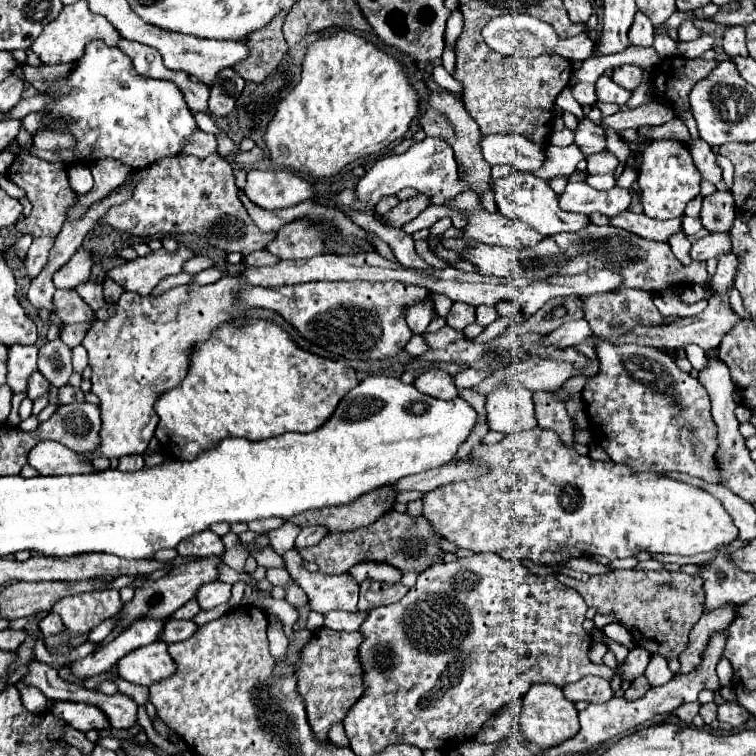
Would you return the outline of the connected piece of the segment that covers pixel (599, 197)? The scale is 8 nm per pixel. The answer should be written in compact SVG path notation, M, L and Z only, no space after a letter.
M570 182L560 196L560 208L566 212L580 212L580 214L592 214L602 212L608 218L618 216L620 212L628 210L632 200L630 190L624 188L610 188L610 190L594 190L586 182Z

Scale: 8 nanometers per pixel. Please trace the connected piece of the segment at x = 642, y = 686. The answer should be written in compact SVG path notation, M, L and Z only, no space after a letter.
M642 674L642 676L638 676L638 680L634 680L632 684L630 684L630 688L624 692L624 698L628 698L628 700L638 700L638 698L642 698L644 696L644 692L650 688L650 684L648 684L648 680L646 680L646 676Z

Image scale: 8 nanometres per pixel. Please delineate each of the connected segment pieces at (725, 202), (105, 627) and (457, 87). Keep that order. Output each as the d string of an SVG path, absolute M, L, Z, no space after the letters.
M714 192L704 198L700 212L702 226L708 232L726 232L734 222L734 198L732 192Z
M110 618L110 620L102 622L98 628L94 628L94 630L90 632L88 642L102 642L102 640L112 632L112 628L114 628L114 618Z
M436 66L432 74L434 74L434 80L436 80L444 90L450 90L450 92L454 92L454 94L460 94L460 92L462 92L462 84L456 82L456 80L452 78L452 74L448 74L442 66Z

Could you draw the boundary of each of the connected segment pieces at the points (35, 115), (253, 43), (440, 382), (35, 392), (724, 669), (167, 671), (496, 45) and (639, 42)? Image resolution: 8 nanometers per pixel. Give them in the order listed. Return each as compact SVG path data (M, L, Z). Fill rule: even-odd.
M31 112L30 114L26 115L22 121L26 131L33 136L40 129L42 115L40 112Z
M280 14L272 20L272 24L268 24L266 28L262 28L260 32L254 32L250 38L246 38L244 42L250 46L250 56L244 62L238 62L234 66L234 70L248 82L260 84L264 82L264 78L276 70L276 66L280 64L282 56L286 54L288 46L286 40L282 36L282 24L284 24L284 16Z
M430 368L430 370L422 372L420 376L416 376L416 380L412 384L422 394L442 398L442 400L452 400L452 396L458 394L452 376L444 370L438 370L438 368Z
M34 372L34 376L30 376L30 384L28 384L28 398L36 400L40 398L44 392L48 392L50 384L46 382L46 378L40 372Z
M722 658L720 662L718 662L718 678L720 678L720 684L722 686L730 686L730 680L732 680L732 666L730 666L730 662L726 660L726 658Z
M152 642L118 660L118 672L132 684L150 686L158 680L170 678L176 672L176 664L164 642Z
M510 12L510 14L492 18L484 26L482 36L492 50L506 54L506 56L520 56L520 58L536 58L540 54L558 54L558 56L570 58L570 60L586 60L592 56L592 50L594 50L594 42L586 34L578 34L572 38L560 38L560 36L556 36L556 32L550 24L546 24L538 18L532 18L528 14L520 14L520 12Z
M636 12L634 24L632 24L628 36L630 36L630 42L636 44L636 46L652 46L654 30L652 30L652 24L650 24L650 20L648 20L646 14Z

